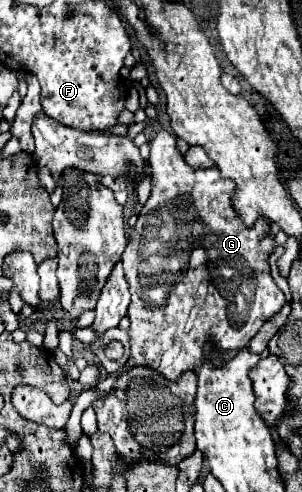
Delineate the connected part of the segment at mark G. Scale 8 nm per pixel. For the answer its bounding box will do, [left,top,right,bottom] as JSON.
[70,131,286,419]

